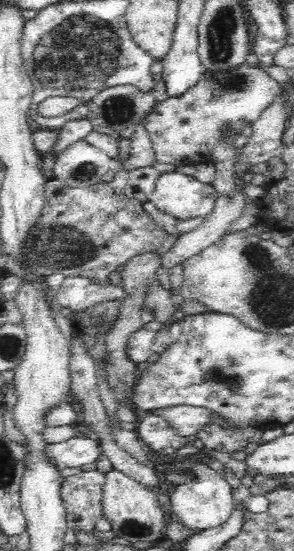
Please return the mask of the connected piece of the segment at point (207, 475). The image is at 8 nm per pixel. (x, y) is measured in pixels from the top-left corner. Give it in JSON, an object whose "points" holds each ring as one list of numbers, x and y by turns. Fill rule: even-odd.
{"points":[[203,465,191,473,179,473,175,477,171,475,169,482,179,484,179,489,175,491,173,499,167,502,170,504,174,519,185,527,202,532,221,527,230,518,233,505,235,505,235,501,233,501,234,489,225,481,221,473]]}

